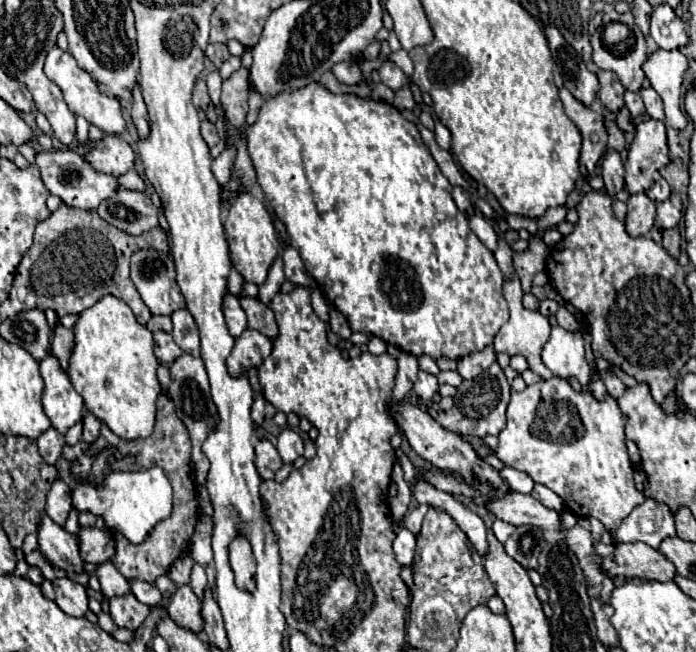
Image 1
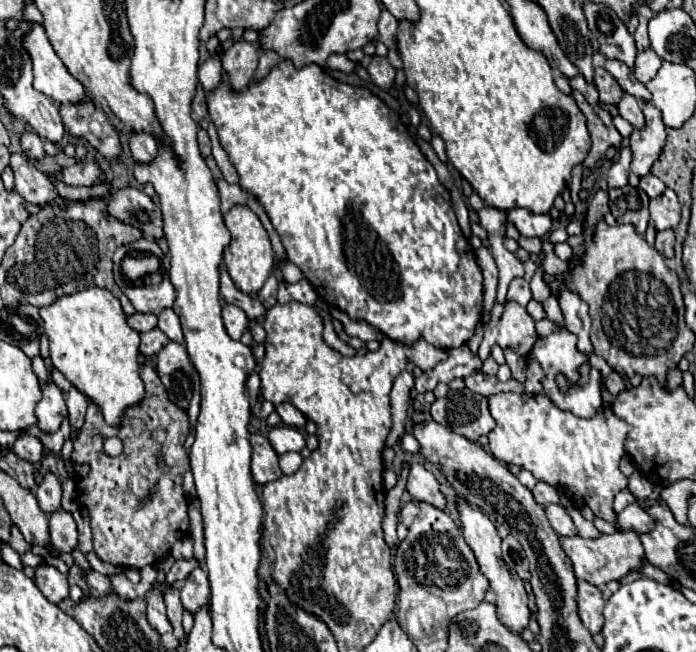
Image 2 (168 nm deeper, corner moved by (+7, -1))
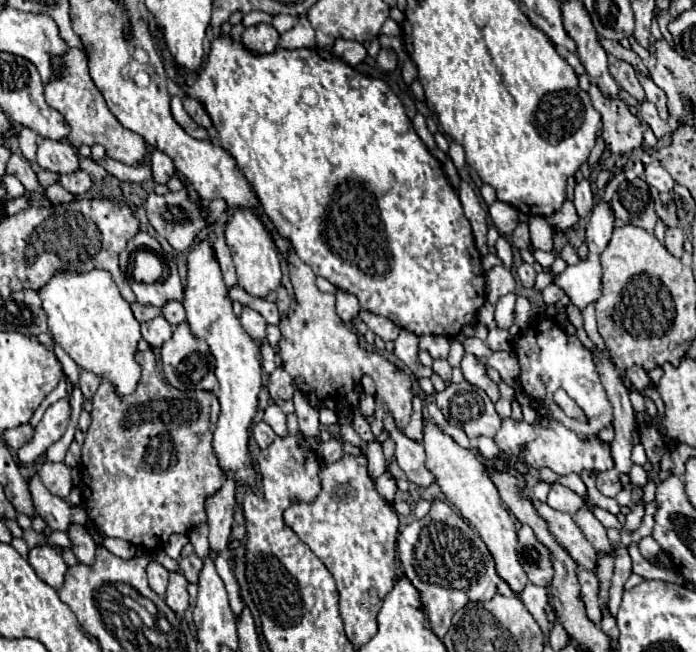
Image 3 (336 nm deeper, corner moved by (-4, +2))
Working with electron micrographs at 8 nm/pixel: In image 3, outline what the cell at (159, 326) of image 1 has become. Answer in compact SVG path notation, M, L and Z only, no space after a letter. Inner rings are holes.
M132 303L132 311L134 311L134 317L140 321L140 323L146 323L150 319L156 319L162 315L162 311L158 307L150 307L150 305L142 305L142 303Z

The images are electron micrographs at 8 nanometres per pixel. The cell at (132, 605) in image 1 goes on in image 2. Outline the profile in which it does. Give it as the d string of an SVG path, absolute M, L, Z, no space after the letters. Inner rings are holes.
M85 570L87 574L87 586L89 586L89 592L93 596L103 596L103 594L109 594L113 592L113 586L109 584L109 578L95 572L95 570Z

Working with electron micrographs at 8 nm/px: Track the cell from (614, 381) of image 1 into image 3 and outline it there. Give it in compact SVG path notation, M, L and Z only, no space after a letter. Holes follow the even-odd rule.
M630 367L630 369L624 371L624 375L626 375L626 379L632 383L632 387L636 391L642 391L642 389L648 387L648 375L646 375L646 371L642 367Z

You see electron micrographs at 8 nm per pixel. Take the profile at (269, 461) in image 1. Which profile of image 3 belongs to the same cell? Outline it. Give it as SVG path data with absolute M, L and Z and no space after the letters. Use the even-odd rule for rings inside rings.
M264 421L256 423L254 429L252 429L252 437L256 439L256 443L260 445L260 449L266 449L268 445L272 445L272 441L276 439L276 433L272 431L272 427Z

